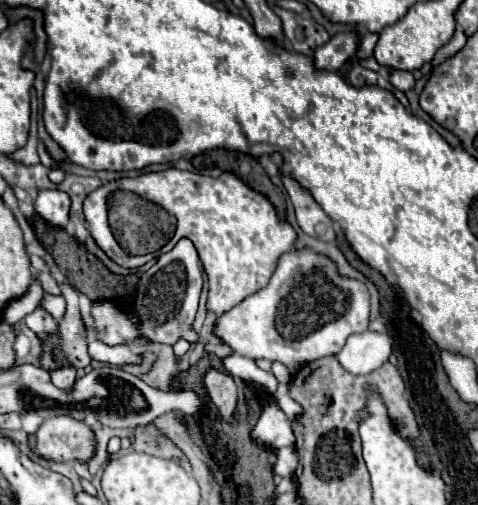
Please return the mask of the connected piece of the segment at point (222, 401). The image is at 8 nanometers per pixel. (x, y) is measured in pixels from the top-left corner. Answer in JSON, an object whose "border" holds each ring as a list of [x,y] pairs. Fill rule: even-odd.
{"border":[[[209,370],[205,374],[205,388],[207,388],[213,404],[219,408],[221,418],[225,422],[235,422],[239,390],[237,390],[237,384],[233,382],[233,378],[219,370]]]}

